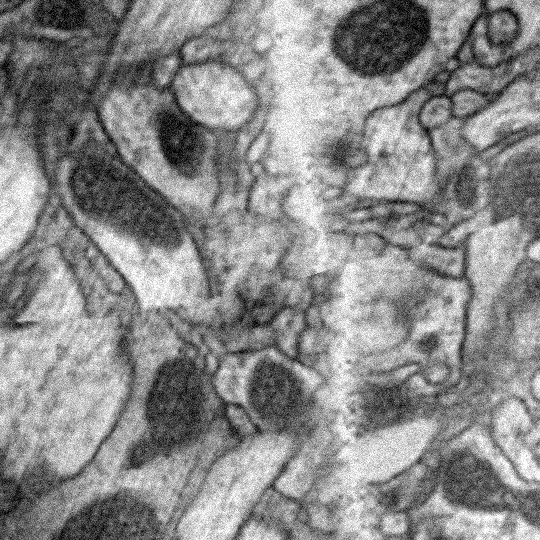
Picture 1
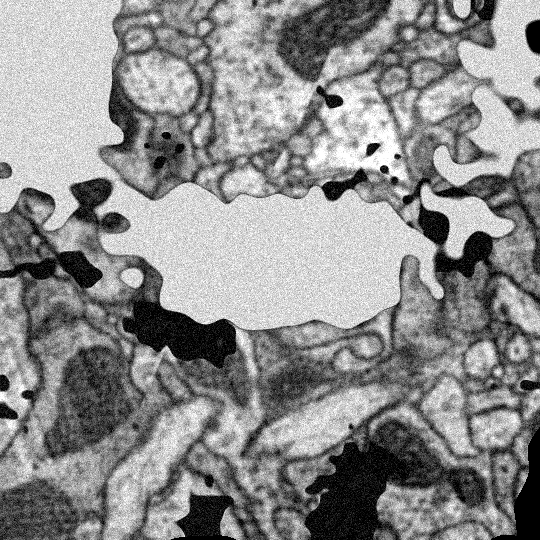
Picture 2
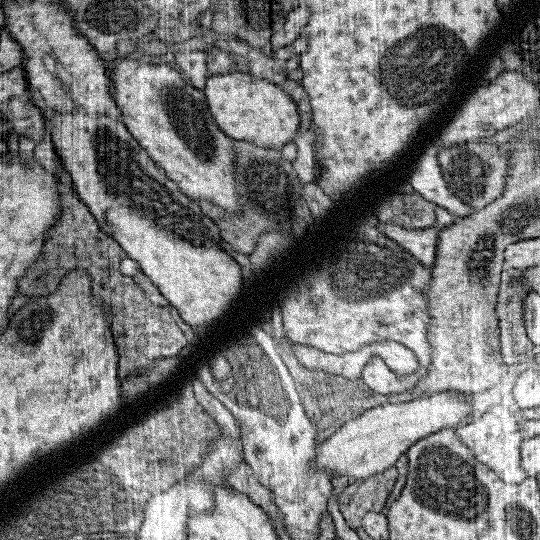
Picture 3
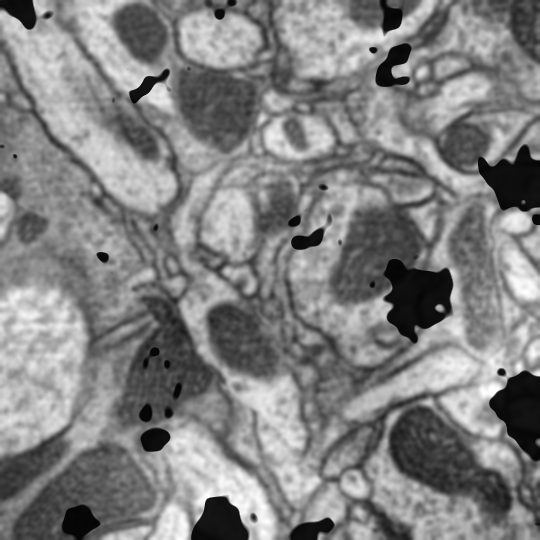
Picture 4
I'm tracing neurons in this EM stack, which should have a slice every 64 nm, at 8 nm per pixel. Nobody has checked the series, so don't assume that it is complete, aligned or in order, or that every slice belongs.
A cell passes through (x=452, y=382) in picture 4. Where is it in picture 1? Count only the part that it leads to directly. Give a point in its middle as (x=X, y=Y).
(x=375, y=458)

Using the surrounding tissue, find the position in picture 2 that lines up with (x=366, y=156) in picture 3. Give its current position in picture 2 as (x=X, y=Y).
(x=266, y=123)

